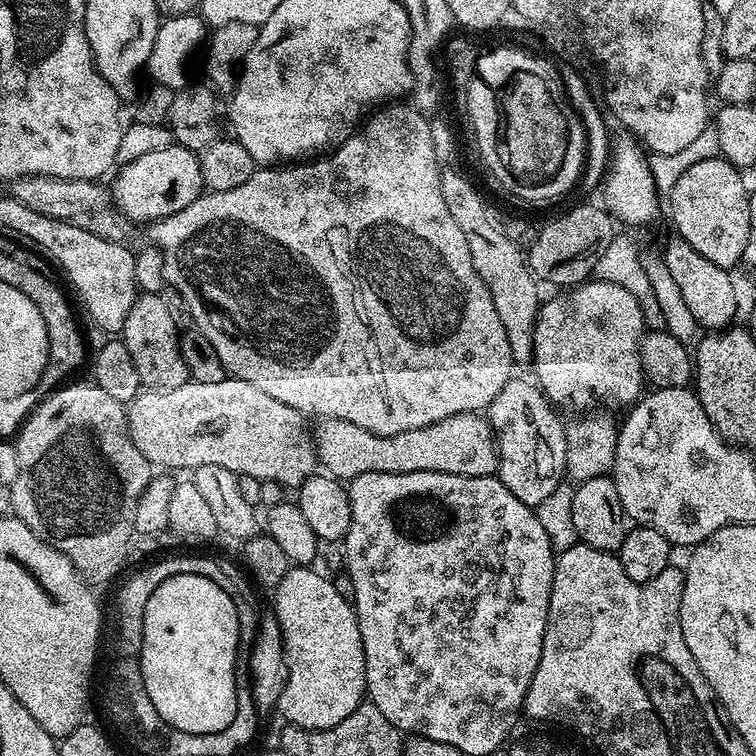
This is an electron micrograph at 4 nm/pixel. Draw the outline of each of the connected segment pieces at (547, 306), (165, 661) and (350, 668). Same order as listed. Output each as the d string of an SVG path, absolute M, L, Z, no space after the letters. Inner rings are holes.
M595 278L561 292L564 293L553 300L545 299L536 316L532 364L536 368L534 380L540 391L561 409L584 408L595 396L608 404L635 404L642 395L640 387L646 384L640 361L640 344L646 335L646 321L638 298L634 298L630 290L622 290L622 286L614 286L614 282ZM548 352L556 352L556 360L552 360Z
M181 575L180 580L166 578L166 582L162 582L162 586L158 586L158 590L154 590L150 600L146 602L145 622L142 626L140 669L146 686L146 694L150 698L150 702L154 702L154 710L158 710L160 717L171 728L177 728L190 734L203 734L204 732L214 734L226 730L226 726L230 726L230 722L234 722L234 714L238 703L238 696L236 697L236 655L240 651L242 651L242 645L240 643L240 623L238 622L236 607L234 604L228 604L228 600L224 600L224 592L216 592L216 588L212 588L212 584L208 584L208 580L196 580L196 576Z
M312 566L289 567L286 578L274 589L276 609L274 615L284 634L284 663L286 675L282 680L280 697L275 706L287 723L299 728L322 730L330 726L338 726L342 718L346 718L366 696L364 683L364 647L360 624L356 621L356 610L337 593L333 581L327 576L319 576Z

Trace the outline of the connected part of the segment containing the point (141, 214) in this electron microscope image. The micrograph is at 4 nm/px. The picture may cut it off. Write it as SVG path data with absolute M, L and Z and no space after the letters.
M179 146L154 150L154 154L142 154L142 158L134 158L134 162L123 165L115 176L116 181L110 184L112 203L129 221L161 220L163 216L190 206L190 202L205 191L199 155Z

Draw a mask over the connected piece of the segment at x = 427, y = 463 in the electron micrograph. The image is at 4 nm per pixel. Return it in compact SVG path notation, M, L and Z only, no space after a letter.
M463 412L442 418L418 430L406 430L393 436L375 436L354 422L326 420L314 428L316 459L327 475L350 482L358 474L410 474L411 472L441 472L459 476L496 476L500 455L496 453L496 436L487 419L478 412Z

